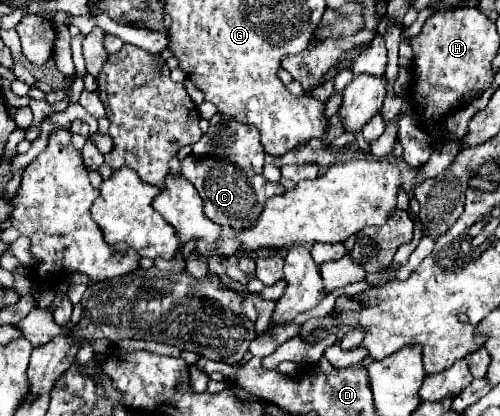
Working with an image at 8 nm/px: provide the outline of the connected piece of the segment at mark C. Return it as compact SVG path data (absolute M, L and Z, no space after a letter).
M206 153L200 159L194 159L190 155L180 165L182 165L182 175L196 187L198 195L204 199L204 215L208 215L208 219L212 219L214 223L220 223L222 227L222 233L216 241L216 249L210 252L211 255L217 253L224 257L232 257L240 247L236 233L256 223L256 219L262 213L264 201L268 197L284 193L284 187L280 183L270 183L262 175L252 173L252 163L248 163L248 159L240 155L232 155L232 161L224 159L224 153L220 155Z

